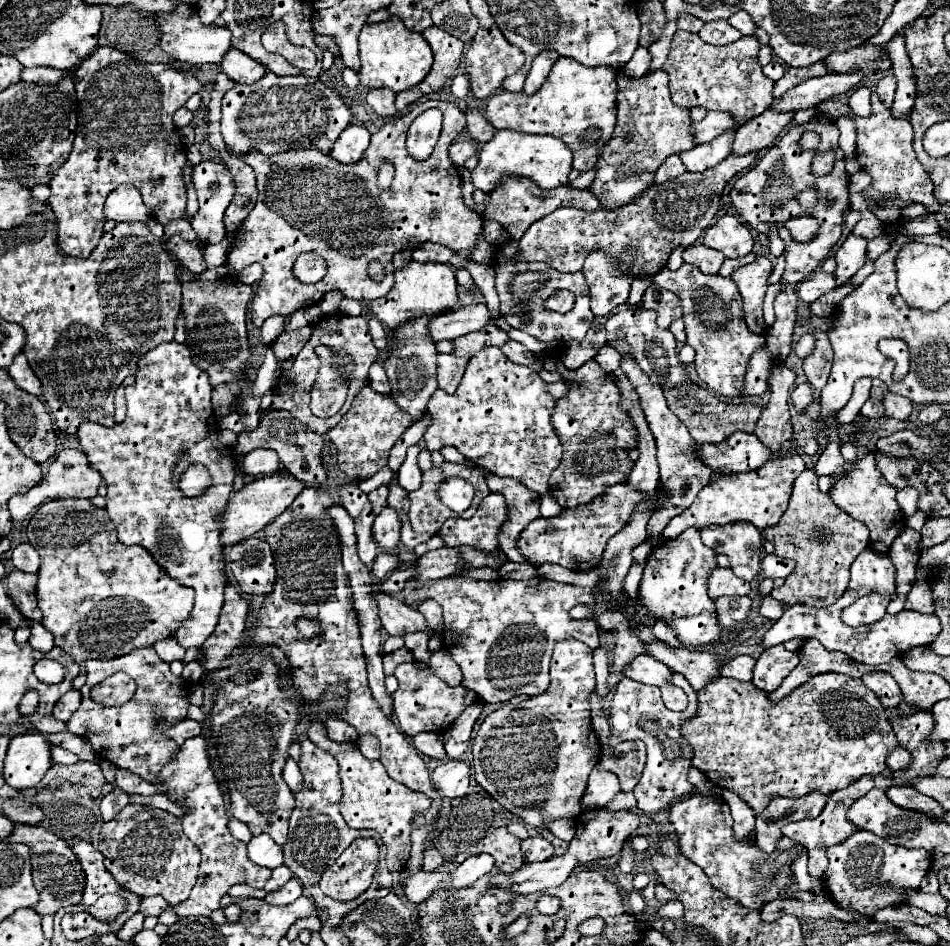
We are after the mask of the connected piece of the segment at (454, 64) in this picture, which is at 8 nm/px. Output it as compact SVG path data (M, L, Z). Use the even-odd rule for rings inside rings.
M429 27L427 31L423 31L423 37L427 39L427 43L431 45L433 49L433 55L435 55L435 63L427 75L427 79L423 79L423 83L415 85L411 91L401 91L395 99L395 105L397 105L397 111L403 111L407 105L415 103L417 99L421 99L423 95L427 93L433 93L433 91L439 91L447 79L451 79L461 63L461 57L465 53L465 45L447 35L445 31L437 29L437 27Z

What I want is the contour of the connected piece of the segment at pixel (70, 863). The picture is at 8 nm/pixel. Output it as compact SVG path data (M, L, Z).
M15 825L13 833L7 837L7 841L19 841L29 845L31 851L31 867L33 867L33 883L41 895L35 911L39 915L55 915L59 909L67 905L81 903L83 887L85 887L85 873L77 859L77 855L71 851L67 843L63 843L55 833L47 831L41 825Z

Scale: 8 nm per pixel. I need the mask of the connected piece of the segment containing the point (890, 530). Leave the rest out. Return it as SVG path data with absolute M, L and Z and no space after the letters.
M869 451L869 453L861 455L859 461L851 469L847 469L843 477L837 479L835 487L831 489L831 499L841 511L849 513L853 519L863 521L869 527L871 551L885 555L891 549L891 543L899 537L899 533L905 527L905 515L899 511L895 493L897 493L897 489L891 487L885 481L885 477L879 473L879 469L875 465L875 455Z

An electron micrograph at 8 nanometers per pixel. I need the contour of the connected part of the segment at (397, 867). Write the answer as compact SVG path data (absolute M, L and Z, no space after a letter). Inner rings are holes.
M315 721L309 731L307 737L313 739L313 743L325 751L329 751L337 763L339 763L339 779L343 785L343 797L341 797L341 815L345 819L345 823L353 829L375 829L383 843L387 845L387 865L389 871L401 871L403 865L407 863L407 855L409 855L409 837L403 837L405 829L409 829L411 819L425 811L429 807L429 799L423 793L415 793L407 787L403 787L401 783L391 781L391 777L387 775L385 767L381 765L381 761L369 761L365 759L355 743L331 743L325 727L321 721Z

